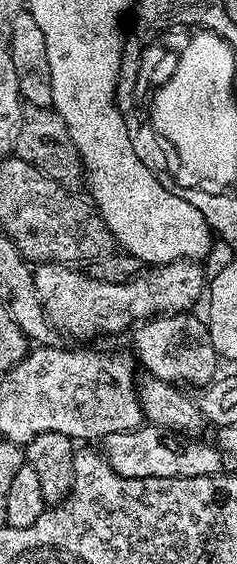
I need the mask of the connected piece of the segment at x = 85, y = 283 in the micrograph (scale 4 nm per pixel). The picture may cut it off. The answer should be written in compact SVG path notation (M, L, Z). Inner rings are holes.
M180 258L150 265L134 276L132 282L103 284L103 280L95 280L84 269L64 262L43 262L33 275L33 290L45 309L50 326L73 338L93 338L96 334L128 331L134 324L163 314L192 311L207 290L207 274L205 276L201 265L200 261Z

